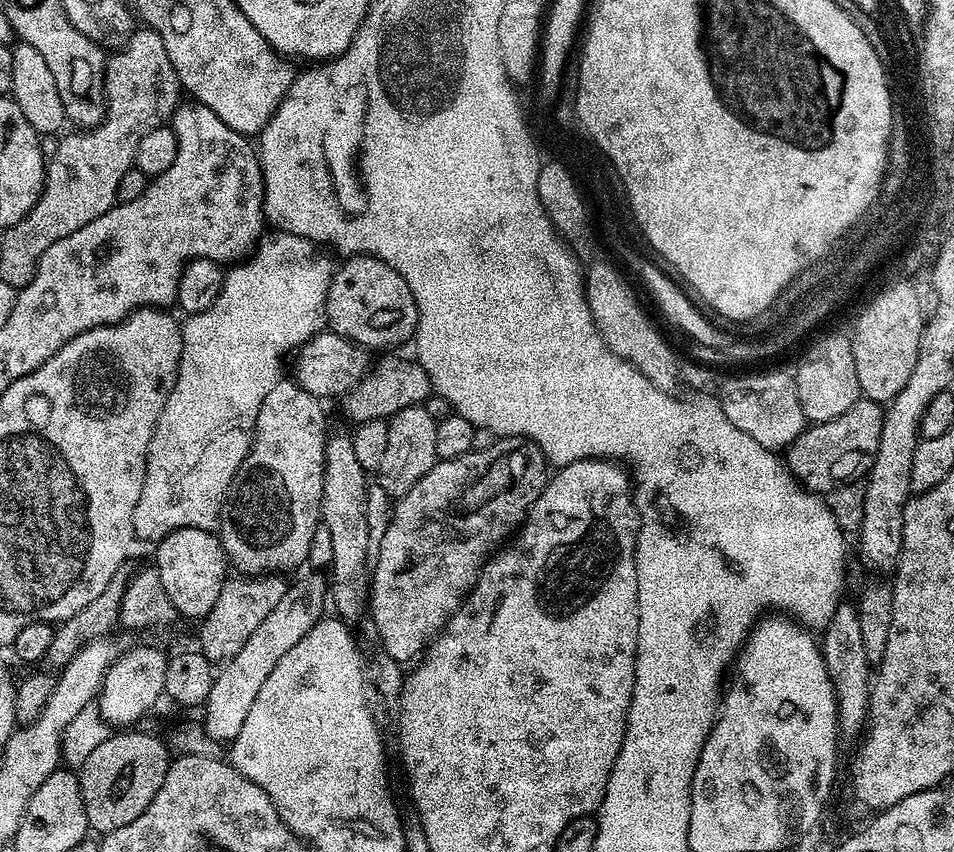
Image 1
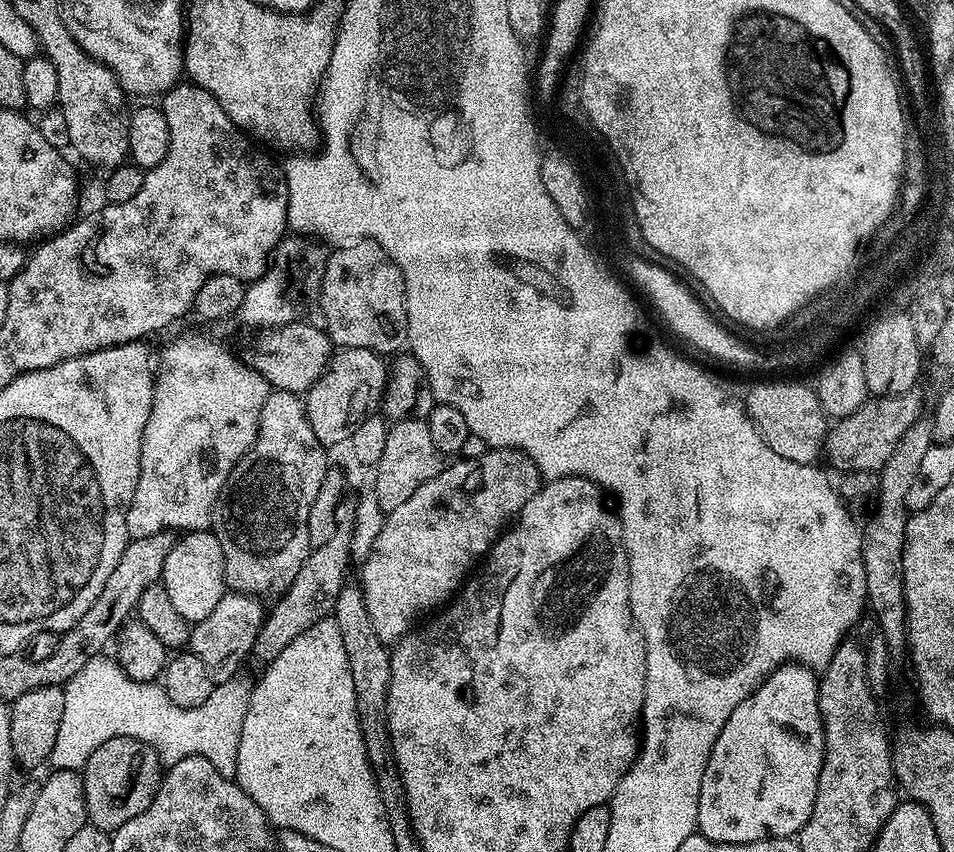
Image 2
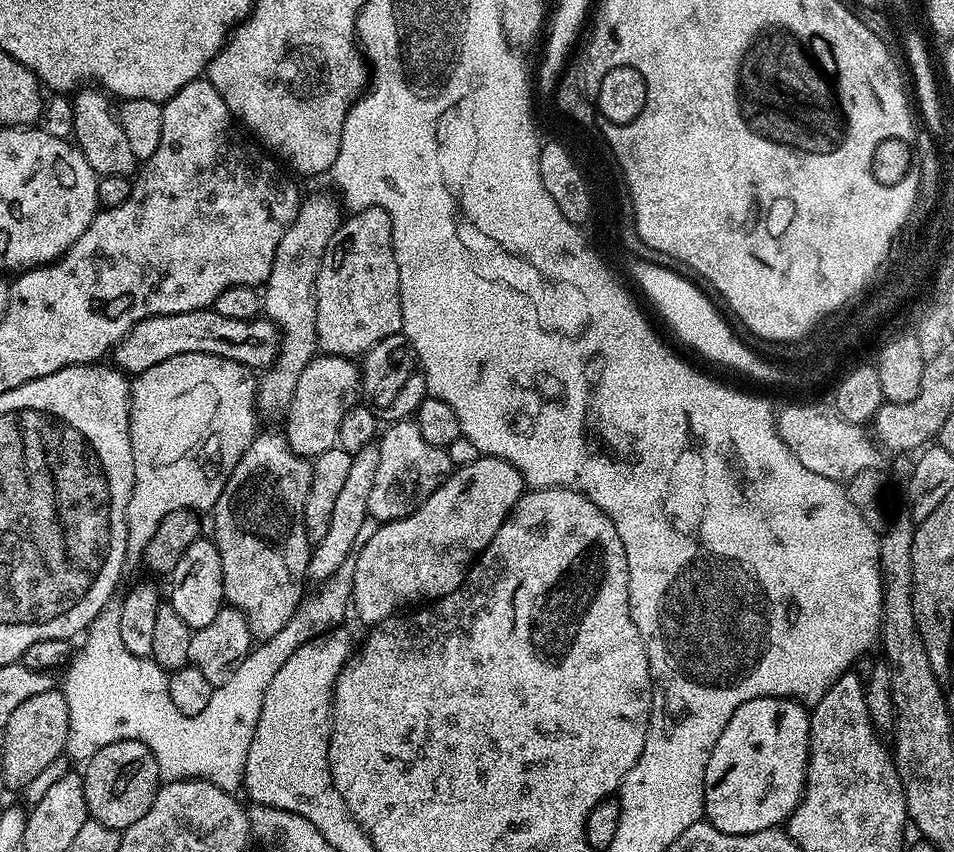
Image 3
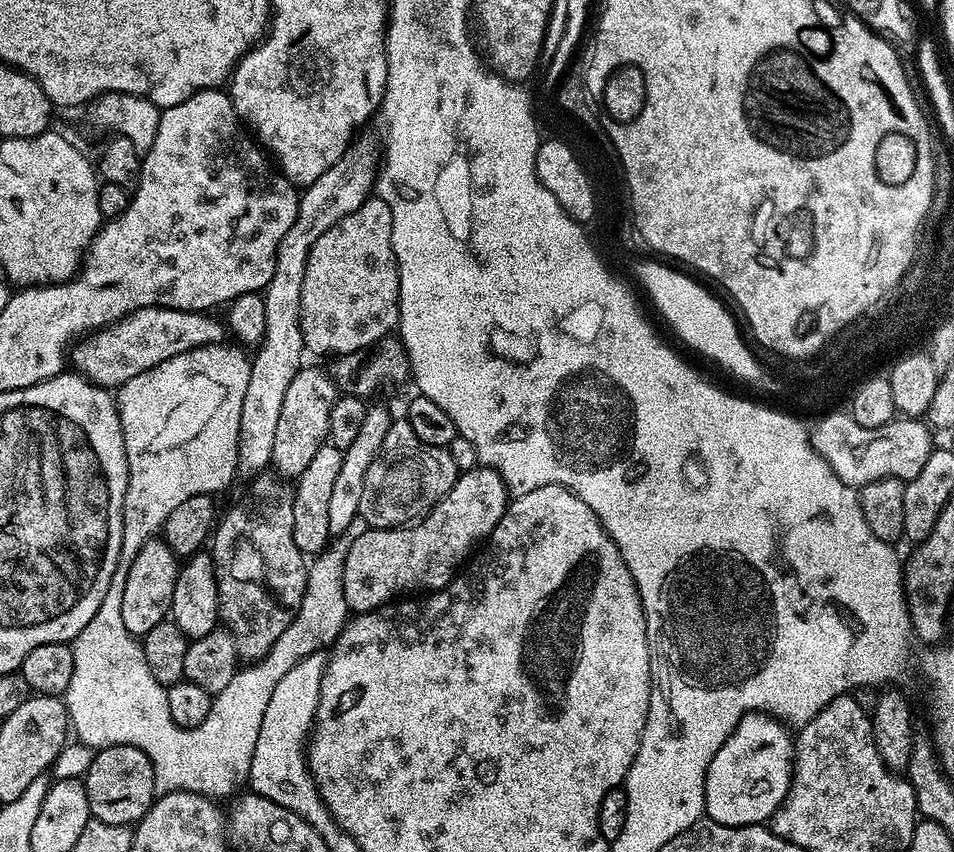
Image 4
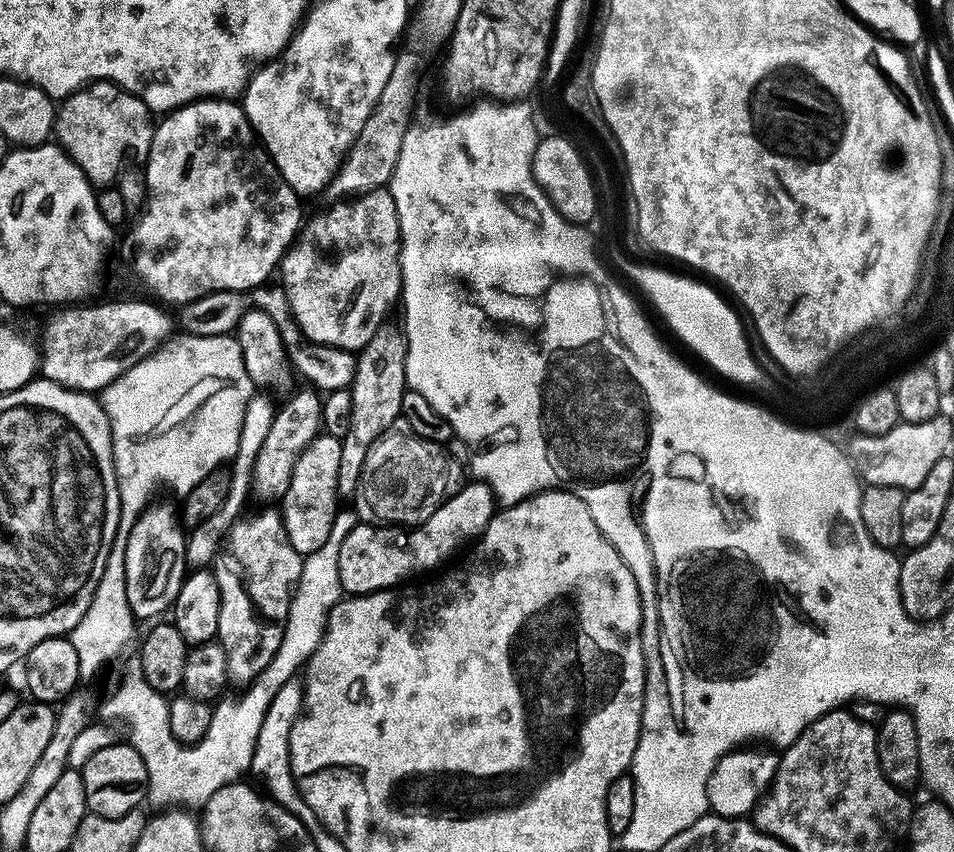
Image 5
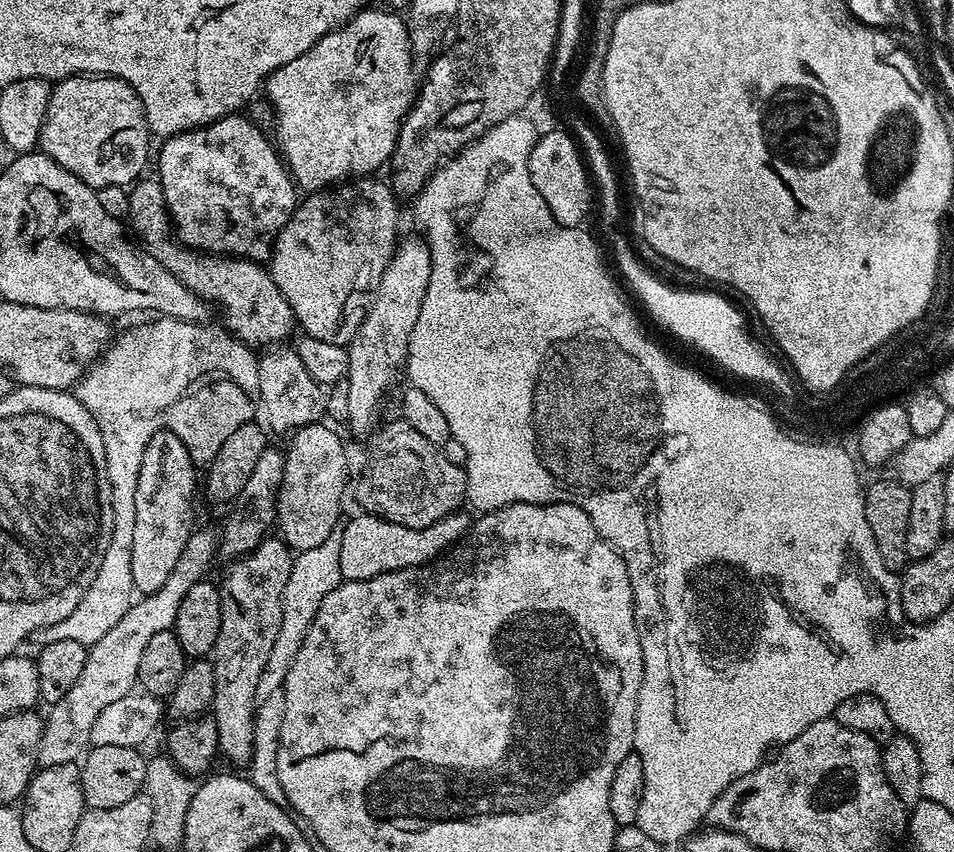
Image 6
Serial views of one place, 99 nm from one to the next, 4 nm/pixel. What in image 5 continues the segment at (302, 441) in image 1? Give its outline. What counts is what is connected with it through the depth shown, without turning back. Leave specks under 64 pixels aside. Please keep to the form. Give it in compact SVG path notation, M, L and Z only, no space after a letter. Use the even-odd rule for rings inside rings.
M265 507L258 516L250 520L239 519L229 529L226 543L214 560L214 571L218 590L220 591L220 609L218 610L218 643L226 656L226 674L228 684L253 684L270 666L278 646L282 646L282 634L288 617L288 603L292 601L292 590L295 588L304 565L304 556L291 545L290 538L284 529L284 520L275 507Z

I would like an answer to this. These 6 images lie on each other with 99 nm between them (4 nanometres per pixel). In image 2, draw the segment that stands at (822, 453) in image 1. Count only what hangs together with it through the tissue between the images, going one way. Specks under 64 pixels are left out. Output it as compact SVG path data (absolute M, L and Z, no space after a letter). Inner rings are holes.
M919 391L899 392L896 396L872 396L865 400L862 406L858 406L858 410L854 410L854 414L849 416L841 416L828 429L826 437L826 460L833 464L838 471L843 474L851 474L854 472L874 472L879 473L882 466L886 466L886 462L890 458L890 454L894 454L894 446L898 446L898 442L902 438L902 434L906 434L906 430L910 430L910 426L914 426L916 420L921 419L924 408L924 400L919 396Z

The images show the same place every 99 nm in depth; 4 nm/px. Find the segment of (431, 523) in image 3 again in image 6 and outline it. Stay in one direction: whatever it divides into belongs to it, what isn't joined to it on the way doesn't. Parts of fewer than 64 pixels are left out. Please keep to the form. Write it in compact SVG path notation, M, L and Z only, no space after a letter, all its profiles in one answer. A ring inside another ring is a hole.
M460 510L452 512L445 520L425 528L407 528L404 524L395 524L380 516L359 514L339 529L342 534L342 551L338 553L338 562L344 580L365 580L403 568L419 568L421 564L437 559L445 549L468 535L470 520L462 513Z

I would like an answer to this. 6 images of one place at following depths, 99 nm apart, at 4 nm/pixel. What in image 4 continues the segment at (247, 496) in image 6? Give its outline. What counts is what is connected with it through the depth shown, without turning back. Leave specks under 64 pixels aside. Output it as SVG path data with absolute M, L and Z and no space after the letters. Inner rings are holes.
M300 367L282 401L282 410L275 428L274 448L271 467L285 478L297 478L306 470L328 439L330 430L330 410L338 395L336 381L327 371L320 368Z

